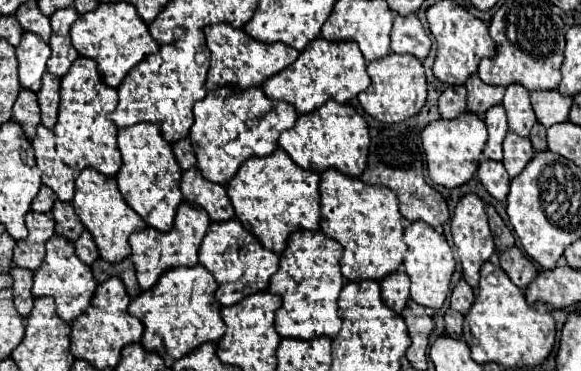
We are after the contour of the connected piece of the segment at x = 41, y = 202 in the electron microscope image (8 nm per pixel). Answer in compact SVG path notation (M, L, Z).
M42 185L40 191L38 191L38 195L36 195L36 199L32 201L32 211L48 213L52 209L54 201L56 201L56 193L52 189L48 189L46 185Z

